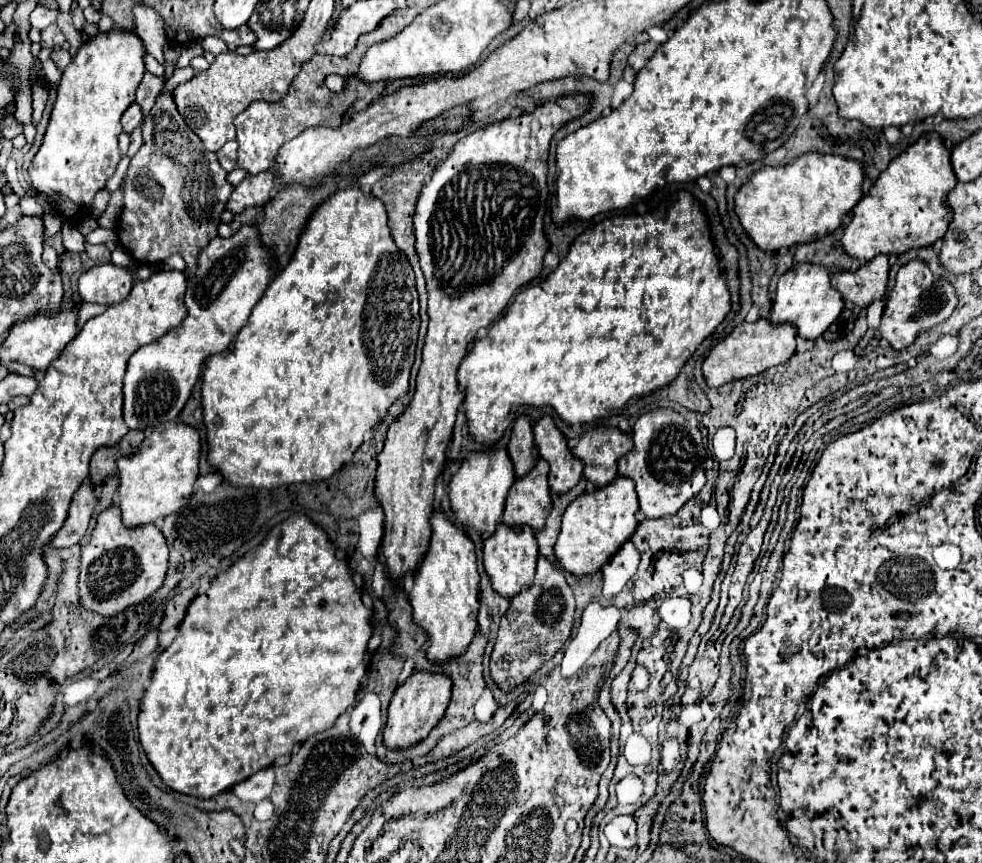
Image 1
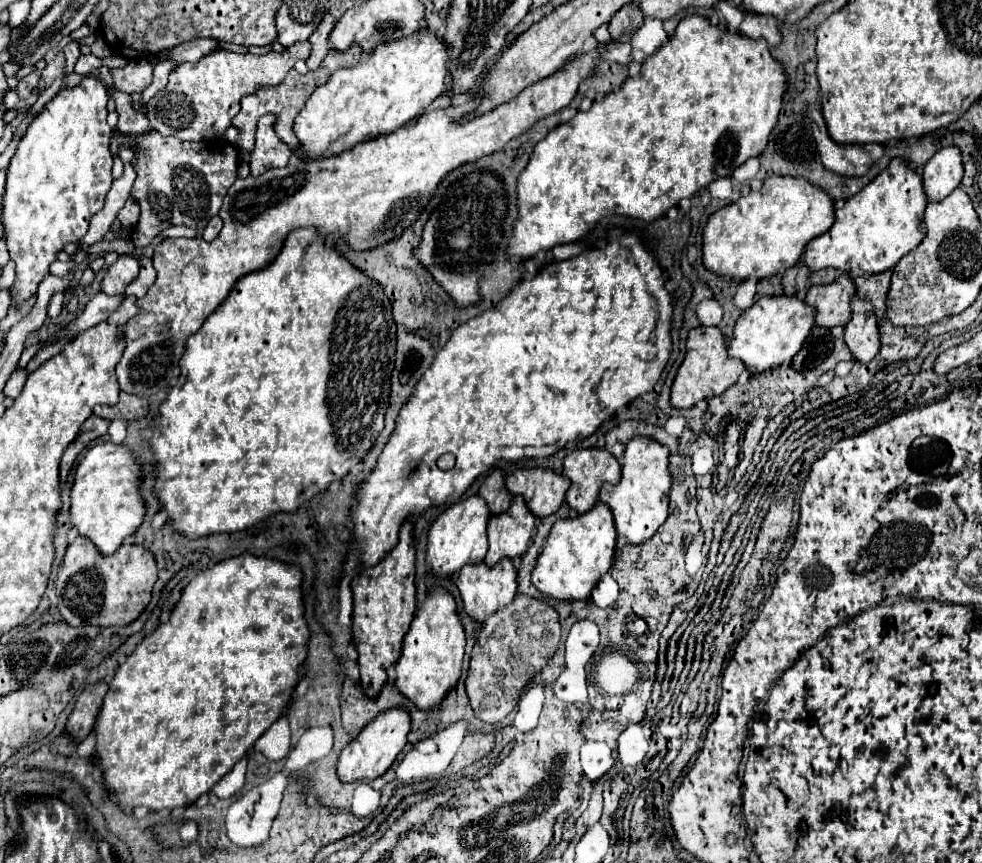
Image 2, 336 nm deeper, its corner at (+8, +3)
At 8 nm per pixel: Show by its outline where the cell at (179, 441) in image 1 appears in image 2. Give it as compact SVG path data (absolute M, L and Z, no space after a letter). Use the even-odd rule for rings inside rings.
M113 442L93 446L75 470L69 524L79 536L89 538L103 556L113 554L127 536L133 536L145 518L145 506L137 488L139 482L139 464L133 454L129 448Z

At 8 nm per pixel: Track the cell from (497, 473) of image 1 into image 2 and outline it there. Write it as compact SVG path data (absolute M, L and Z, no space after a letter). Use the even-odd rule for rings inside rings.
M471 496L455 502L449 510L437 516L427 534L427 566L435 576L451 576L465 564L479 564L487 554L487 522L489 512L485 500Z

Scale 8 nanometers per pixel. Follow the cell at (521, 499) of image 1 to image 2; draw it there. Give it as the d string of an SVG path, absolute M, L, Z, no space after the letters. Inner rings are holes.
M515 496L511 508L489 520L487 536L489 536L489 552L485 556L487 566L495 566L503 558L523 556L529 544L535 538L535 518L529 512L527 504L521 496Z

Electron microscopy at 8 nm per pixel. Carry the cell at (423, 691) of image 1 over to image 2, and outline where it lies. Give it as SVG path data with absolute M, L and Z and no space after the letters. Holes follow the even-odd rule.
M387 710L385 714L379 714L373 722L369 722L361 730L361 734L351 744L347 744L341 750L337 762L339 780L349 784L357 780L375 780L383 776L389 770L389 766L395 762L397 754L405 748L409 728L411 728L411 720L409 714L405 714L405 710Z

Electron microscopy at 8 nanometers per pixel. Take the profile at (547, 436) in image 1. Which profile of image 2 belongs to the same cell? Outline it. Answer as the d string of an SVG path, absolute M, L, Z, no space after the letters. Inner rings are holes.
M519 468L505 480L509 494L521 494L535 518L545 518L557 512L565 502L569 486L571 482L565 476L543 468Z

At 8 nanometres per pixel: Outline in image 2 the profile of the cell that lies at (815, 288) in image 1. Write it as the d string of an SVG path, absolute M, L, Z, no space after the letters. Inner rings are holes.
M763 296L751 308L747 308L735 322L727 354L731 358L739 358L751 376L789 364L791 358L801 350L805 338L809 336L815 324L813 320L813 308L809 308L797 296Z

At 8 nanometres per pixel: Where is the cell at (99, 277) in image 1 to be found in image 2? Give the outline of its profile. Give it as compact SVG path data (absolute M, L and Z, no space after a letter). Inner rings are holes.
M123 254L117 258L113 266L109 266L101 288L105 294L125 294L125 288L131 280L139 276L139 260L131 254Z

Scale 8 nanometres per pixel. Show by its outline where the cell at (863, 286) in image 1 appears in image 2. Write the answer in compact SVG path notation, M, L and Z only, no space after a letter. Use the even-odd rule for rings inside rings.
M841 274L835 282L825 286L811 286L805 304L815 310L815 324L823 328L845 326L851 316L851 296L855 294L855 284L849 274Z

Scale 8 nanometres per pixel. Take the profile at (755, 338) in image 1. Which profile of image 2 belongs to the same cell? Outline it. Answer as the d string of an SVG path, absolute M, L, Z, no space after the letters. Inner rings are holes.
M697 326L689 330L687 336L687 352L685 358L677 370L677 376L671 386L671 406L681 410L681 408L691 408L699 400L713 398L717 394L723 394L729 386L733 386L739 378L739 374L745 370L743 362L733 360L727 356L727 346L725 346L725 336L719 328L715 326Z

